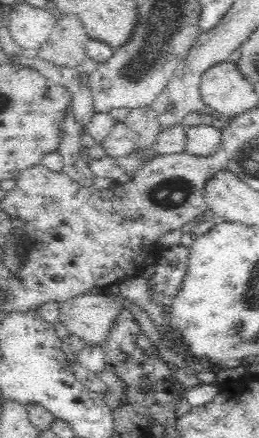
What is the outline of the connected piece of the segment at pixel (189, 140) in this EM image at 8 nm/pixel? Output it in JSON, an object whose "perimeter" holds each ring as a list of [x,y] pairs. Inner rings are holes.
{"perimeter":[[[184,125],[184,151],[192,156],[209,157],[220,146],[220,131],[214,126]]]}

